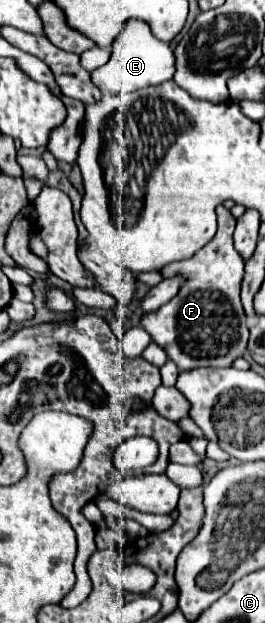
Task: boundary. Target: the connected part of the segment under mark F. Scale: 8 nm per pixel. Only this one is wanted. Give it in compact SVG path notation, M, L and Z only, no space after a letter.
M217 206L217 222L217 234L209 244L197 250L191 258L171 262L159 270L163 278L181 276L183 284L175 298L157 312L141 318L141 324L151 334L153 342L167 352L179 370L191 370L197 366L231 366L237 356L243 356L245 340L249 338L245 312L239 300L243 258L233 246L235 218L225 206Z

